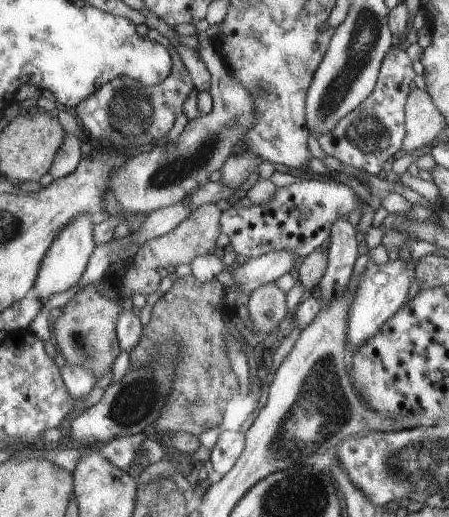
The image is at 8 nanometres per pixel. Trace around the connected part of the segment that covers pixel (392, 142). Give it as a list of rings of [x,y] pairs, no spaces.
[[[409,19],[405,31],[398,36],[397,43],[385,53],[371,93],[349,113],[343,115],[331,131],[321,133],[317,137],[316,140],[325,156],[332,157],[344,165],[350,165],[351,169],[363,170],[375,176],[382,171],[383,163],[391,161],[393,153],[400,149],[405,135],[404,103],[410,92],[409,83],[413,81],[415,73],[411,59],[405,50],[399,48],[399,45],[411,29],[412,24]]]

